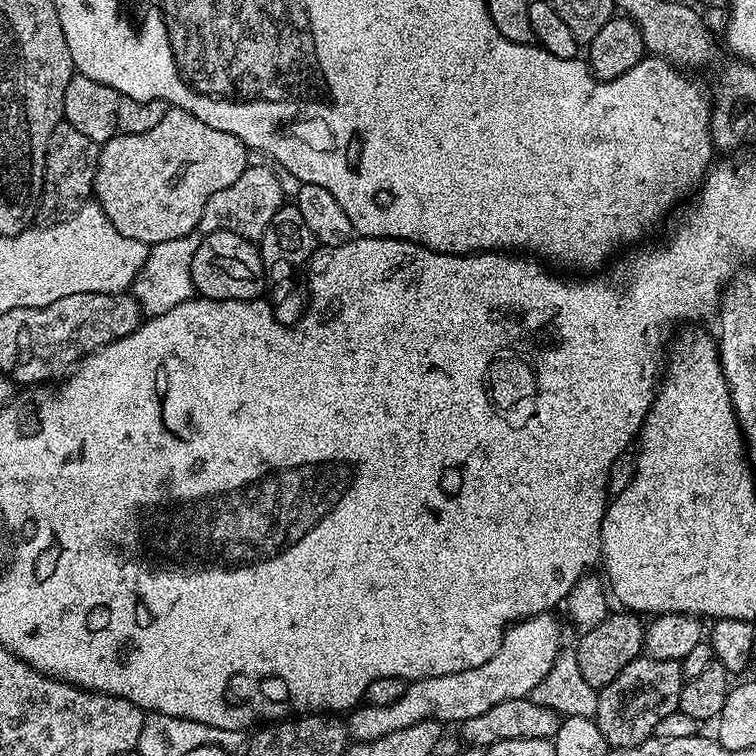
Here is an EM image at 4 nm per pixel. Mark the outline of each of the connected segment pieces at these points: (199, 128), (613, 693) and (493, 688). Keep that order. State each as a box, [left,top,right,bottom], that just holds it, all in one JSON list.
[[92,107,249,246],[594,654,685,749],[346,611,562,742]]

